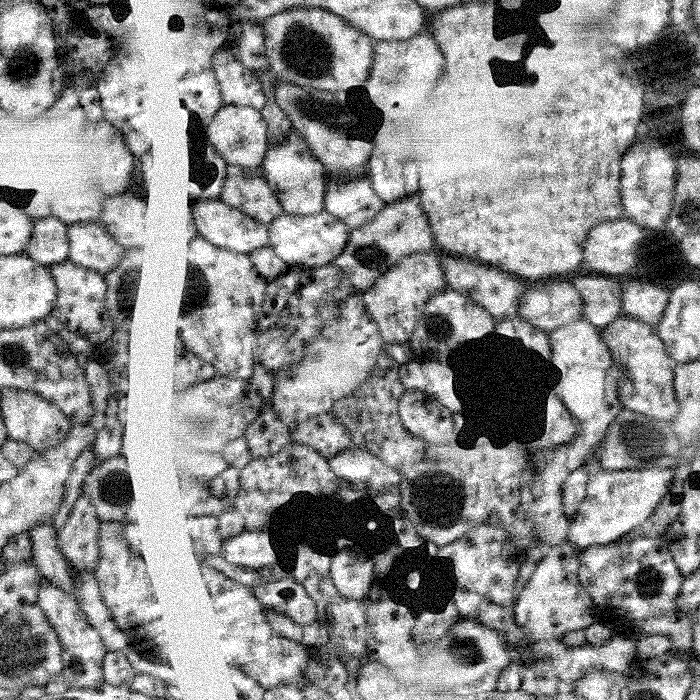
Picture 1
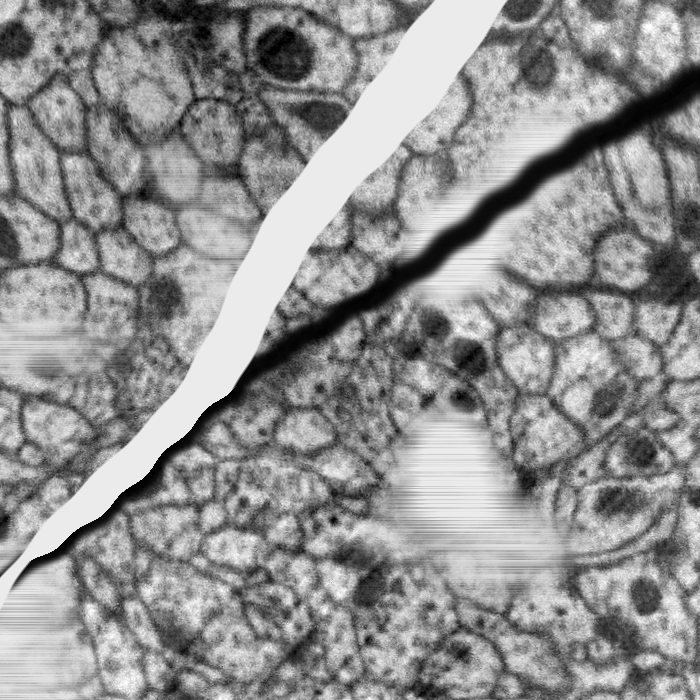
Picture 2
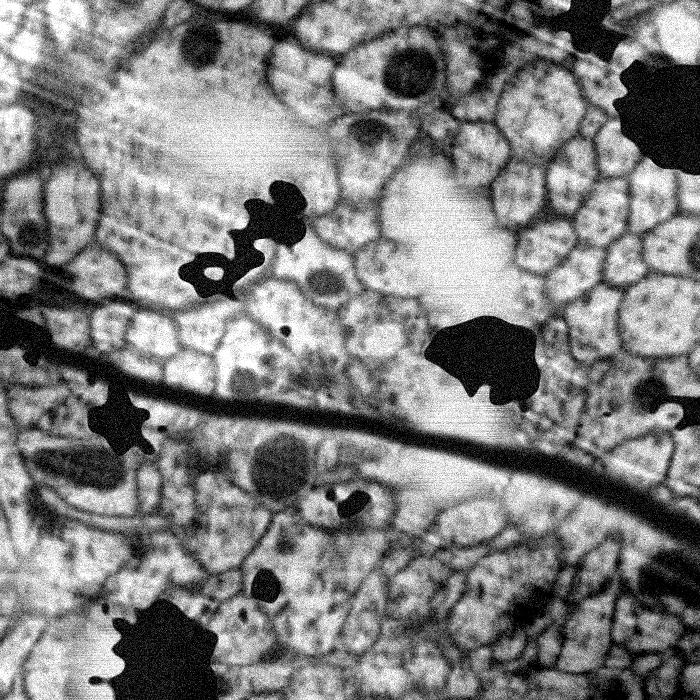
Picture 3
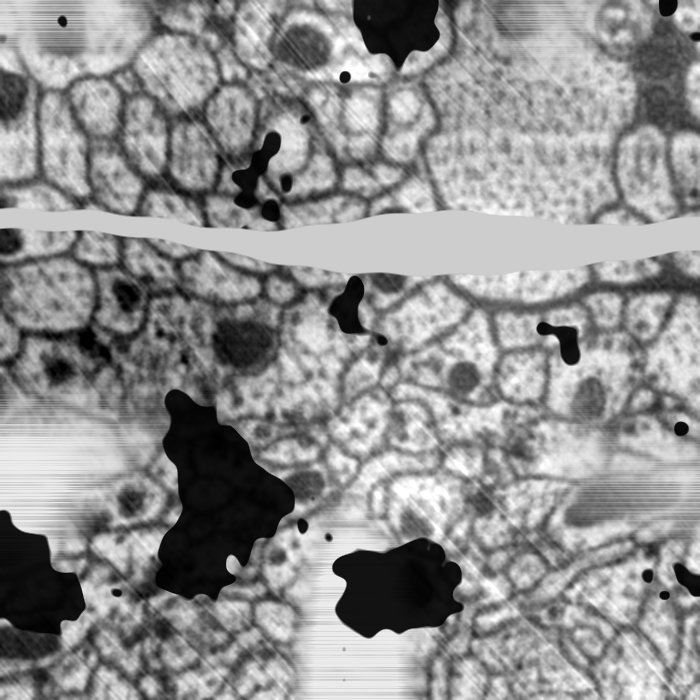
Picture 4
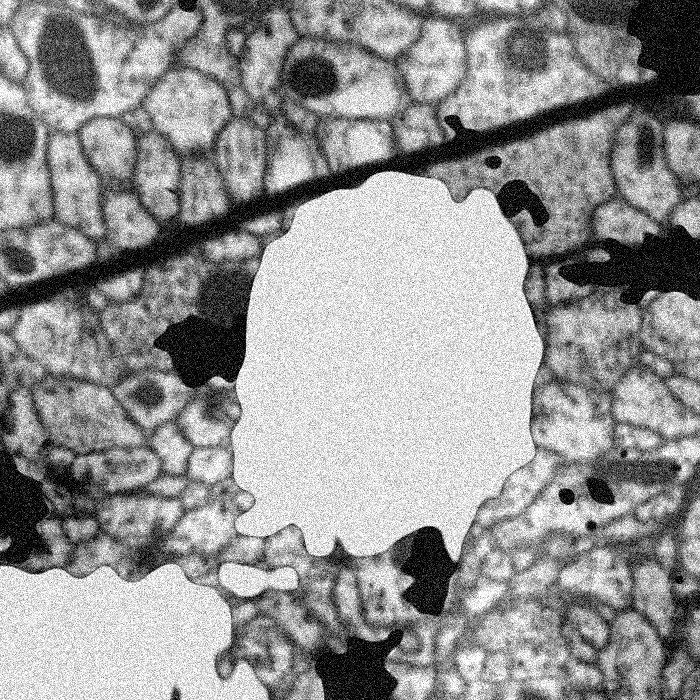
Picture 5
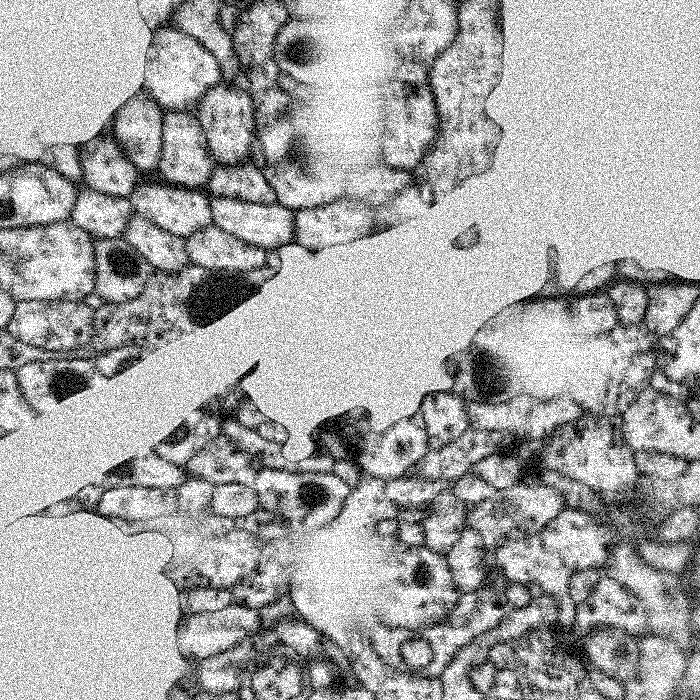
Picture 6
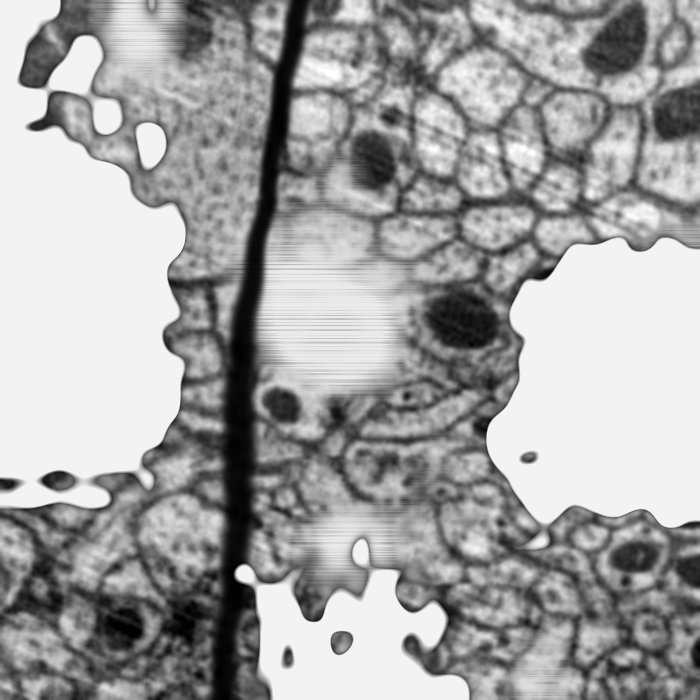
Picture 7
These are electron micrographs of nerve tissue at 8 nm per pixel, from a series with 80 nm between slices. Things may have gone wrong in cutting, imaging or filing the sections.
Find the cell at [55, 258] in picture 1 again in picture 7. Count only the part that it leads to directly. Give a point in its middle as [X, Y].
[565, 236]

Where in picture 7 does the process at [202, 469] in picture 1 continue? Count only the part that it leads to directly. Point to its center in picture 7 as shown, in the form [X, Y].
[470, 467]

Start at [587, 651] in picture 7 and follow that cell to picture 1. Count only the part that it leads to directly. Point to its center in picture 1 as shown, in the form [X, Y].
[25, 651]

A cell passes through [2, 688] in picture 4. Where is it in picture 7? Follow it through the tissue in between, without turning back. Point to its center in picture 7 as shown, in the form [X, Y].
[647, 631]

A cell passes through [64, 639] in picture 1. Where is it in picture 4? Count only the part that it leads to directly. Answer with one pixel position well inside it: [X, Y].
[110, 694]

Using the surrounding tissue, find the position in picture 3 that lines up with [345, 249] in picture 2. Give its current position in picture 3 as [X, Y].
[391, 241]

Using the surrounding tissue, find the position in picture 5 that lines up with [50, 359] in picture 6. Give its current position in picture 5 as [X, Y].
[66, 380]

